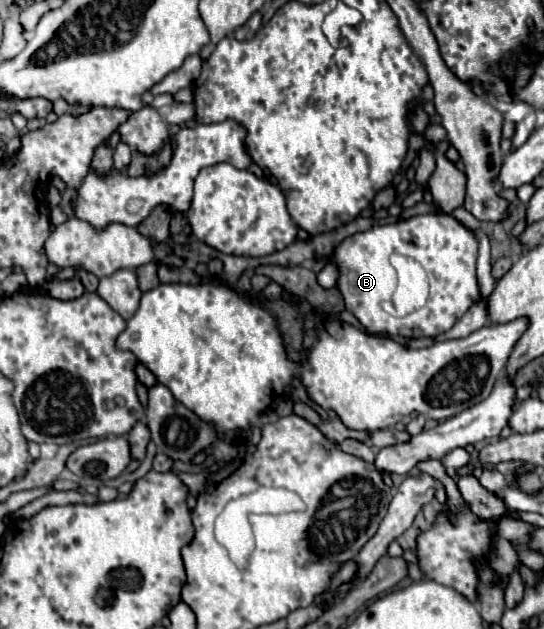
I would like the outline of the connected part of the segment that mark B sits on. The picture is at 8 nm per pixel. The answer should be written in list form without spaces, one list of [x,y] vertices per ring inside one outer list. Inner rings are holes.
[[[419,214],[409,220],[373,226],[365,232],[357,232],[347,236],[333,252],[333,264],[339,270],[337,288],[343,294],[345,308],[355,314],[355,318],[371,332],[371,334],[389,334],[389,336],[405,336],[405,338],[425,338],[439,336],[447,332],[467,310],[471,304],[479,302],[481,292],[475,276],[477,262],[477,236],[457,222],[451,214]],[[391,254],[403,254],[417,260],[429,278],[431,292],[427,306],[403,316],[395,318],[383,312],[383,298],[393,294],[393,266],[389,264]]]

